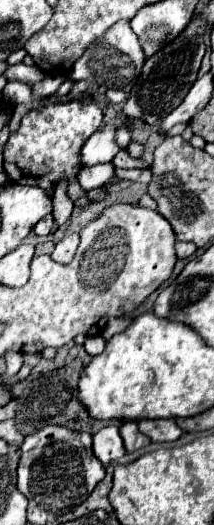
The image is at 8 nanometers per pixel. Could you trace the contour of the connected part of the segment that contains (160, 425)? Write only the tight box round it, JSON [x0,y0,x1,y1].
[138,419,182,441]

